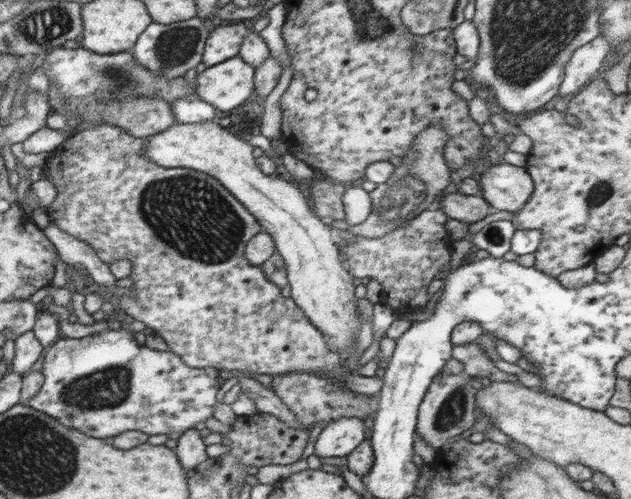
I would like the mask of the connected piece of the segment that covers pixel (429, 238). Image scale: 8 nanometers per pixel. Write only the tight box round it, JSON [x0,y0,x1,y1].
[340,207,451,311]

